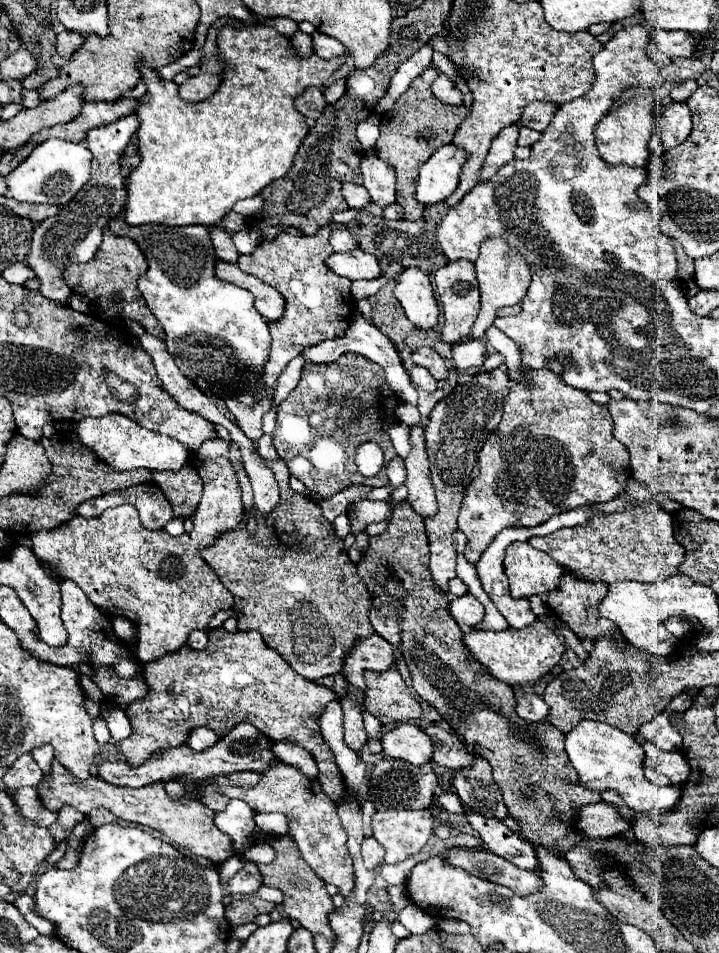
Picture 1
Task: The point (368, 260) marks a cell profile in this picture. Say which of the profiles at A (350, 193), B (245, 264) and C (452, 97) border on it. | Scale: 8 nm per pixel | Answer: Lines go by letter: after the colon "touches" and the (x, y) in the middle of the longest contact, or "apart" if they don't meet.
A: apart
B: touches (333, 271)
C: apart

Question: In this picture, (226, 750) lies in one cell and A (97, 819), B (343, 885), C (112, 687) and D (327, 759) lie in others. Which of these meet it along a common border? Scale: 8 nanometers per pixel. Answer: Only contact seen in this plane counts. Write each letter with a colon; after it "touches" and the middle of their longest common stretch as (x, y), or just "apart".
A: apart
B: touches (268, 767)
C: apart
D: touches (251, 725)

